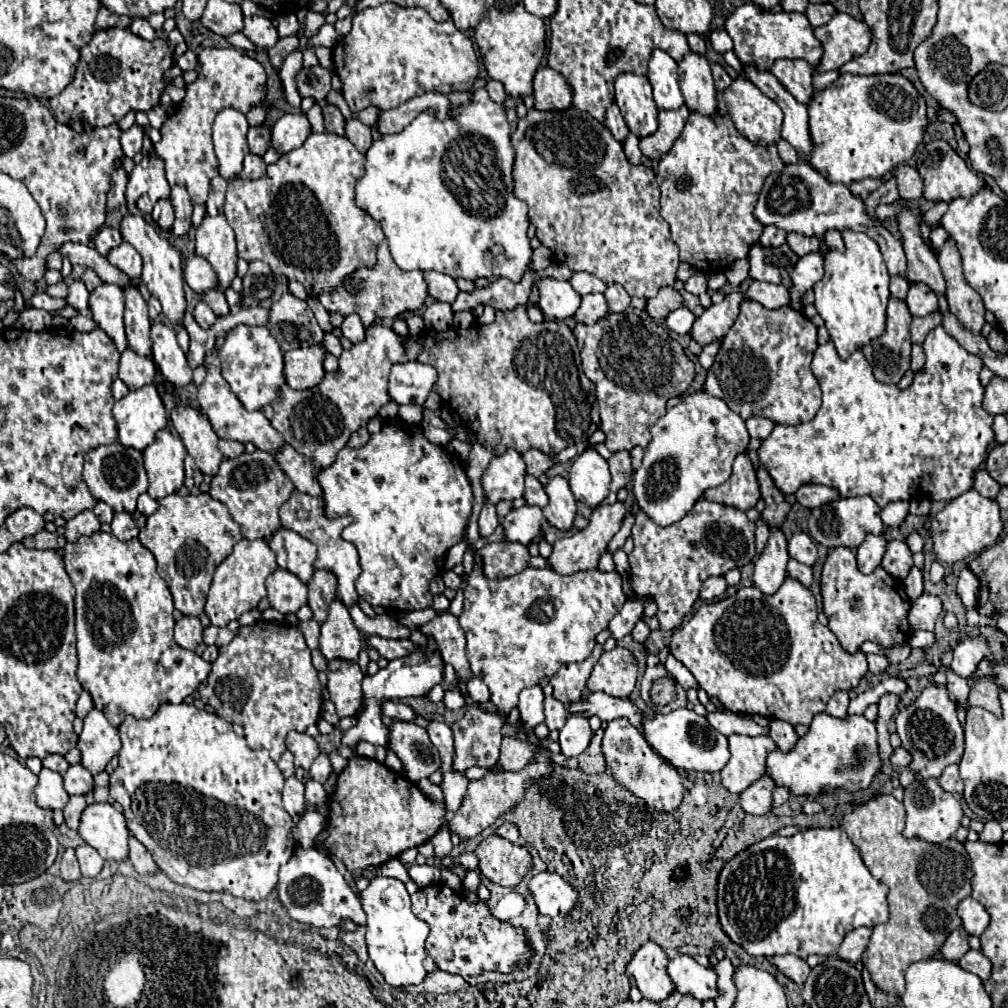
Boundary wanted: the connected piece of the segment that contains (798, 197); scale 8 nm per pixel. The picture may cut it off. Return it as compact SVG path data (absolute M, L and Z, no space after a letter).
M806 163L784 165L780 173L772 173L766 177L764 187L760 191L760 199L754 209L754 217L762 225L776 225L788 233L796 231L808 237L812 235L822 237L828 229L864 231L880 245L880 251L884 255L890 275L906 275L906 255L904 255L902 243L890 231L886 231L880 223L876 225L864 213L864 203L858 197L854 197L846 185L842 183L830 185L816 169L812 169Z

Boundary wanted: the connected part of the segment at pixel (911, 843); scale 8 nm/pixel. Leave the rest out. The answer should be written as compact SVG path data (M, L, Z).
M880 795L844 815L842 829L860 849L870 873L890 887L890 919L874 927L866 949L866 967L880 991L892 997L902 997L904 973L908 965L930 959L940 951L948 933L962 925L960 917L956 915L956 905L972 891L972 865L968 853L956 839L944 841L942 847L926 841L906 839L902 835L904 805L892 795Z

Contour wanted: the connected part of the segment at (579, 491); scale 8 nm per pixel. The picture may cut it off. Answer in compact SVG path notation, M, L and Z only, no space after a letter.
M592 447L578 455L570 467L570 489L576 501L596 507L610 491L610 469L608 461Z

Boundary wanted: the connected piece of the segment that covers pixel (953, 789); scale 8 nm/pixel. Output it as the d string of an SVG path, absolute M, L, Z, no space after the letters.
M950 765L948 769L944 769L944 773L938 777L938 783L940 783L940 787L942 787L944 791L962 795L964 785L962 785L962 779L960 779L960 775L958 775L958 765Z

